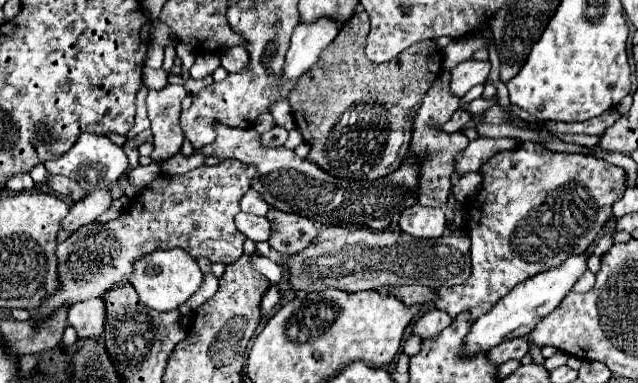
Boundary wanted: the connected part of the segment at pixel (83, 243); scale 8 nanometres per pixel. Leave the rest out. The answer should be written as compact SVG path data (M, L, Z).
M223 160L217 166L199 166L183 176L159 174L131 206L117 220L99 224L91 222L81 226L65 242L57 246L59 280L61 290L43 300L35 318L51 316L61 304L81 302L103 296L119 282L129 282L133 272L133 260L155 250L183 248L193 258L209 258L211 262L233 264L243 254L245 236L235 228L235 214L239 212L239 200L251 188L251 180L257 168L237 160Z

